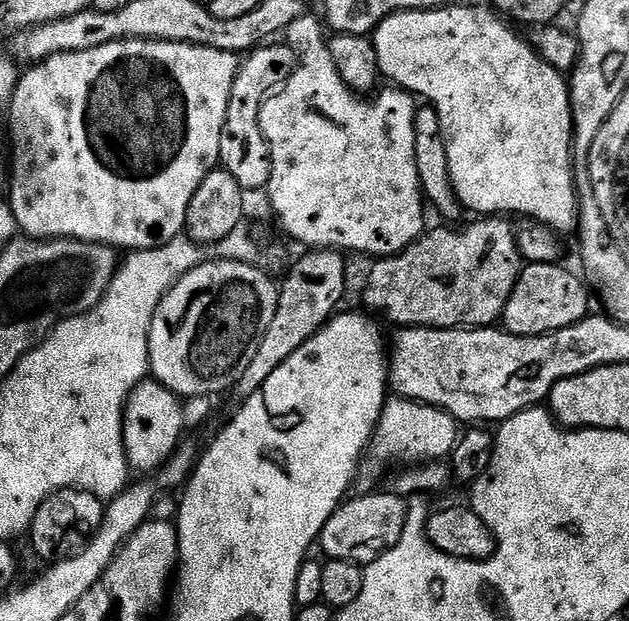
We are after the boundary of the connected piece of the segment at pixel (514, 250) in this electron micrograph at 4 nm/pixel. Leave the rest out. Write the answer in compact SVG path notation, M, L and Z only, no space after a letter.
M509 219L475 220L478 220L475 224L459 232L454 226L427 231L403 252L375 259L362 292L365 307L383 321L391 320L397 326L411 328L497 325L524 267L522 249L518 247L515 225L506 221Z

